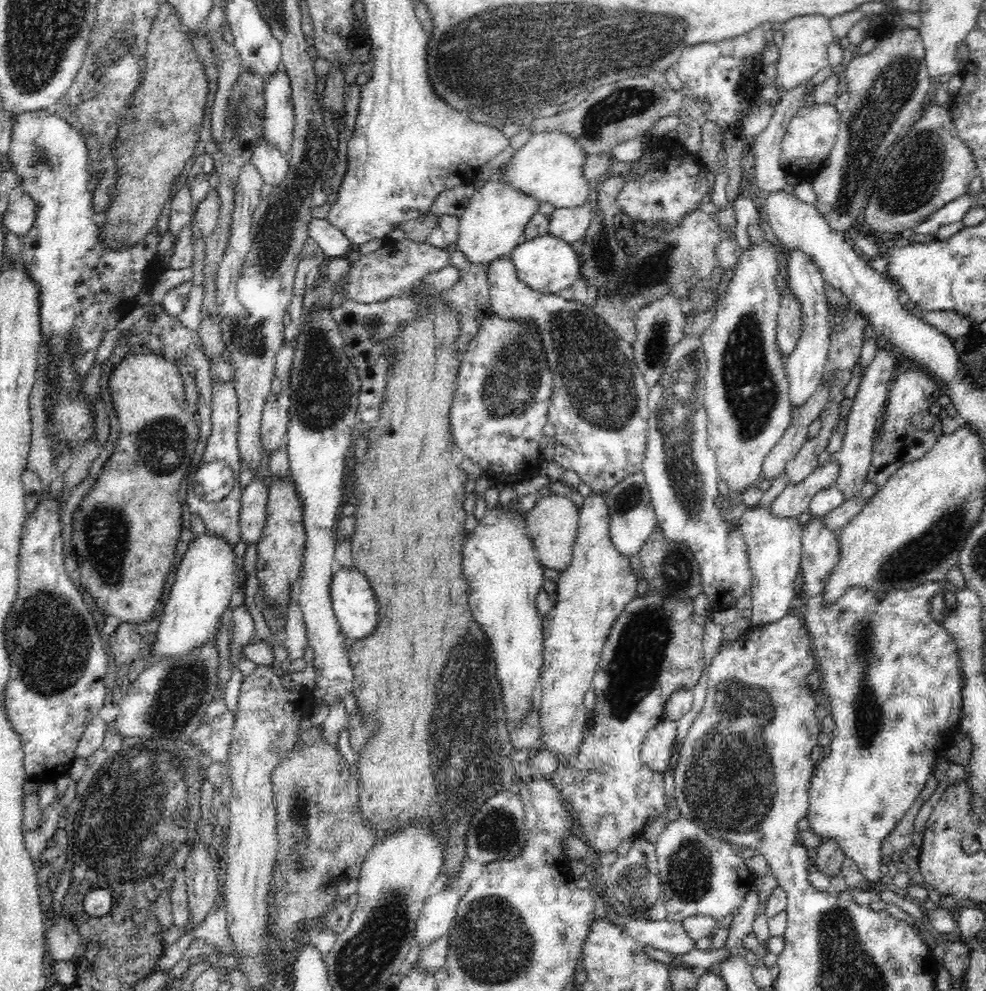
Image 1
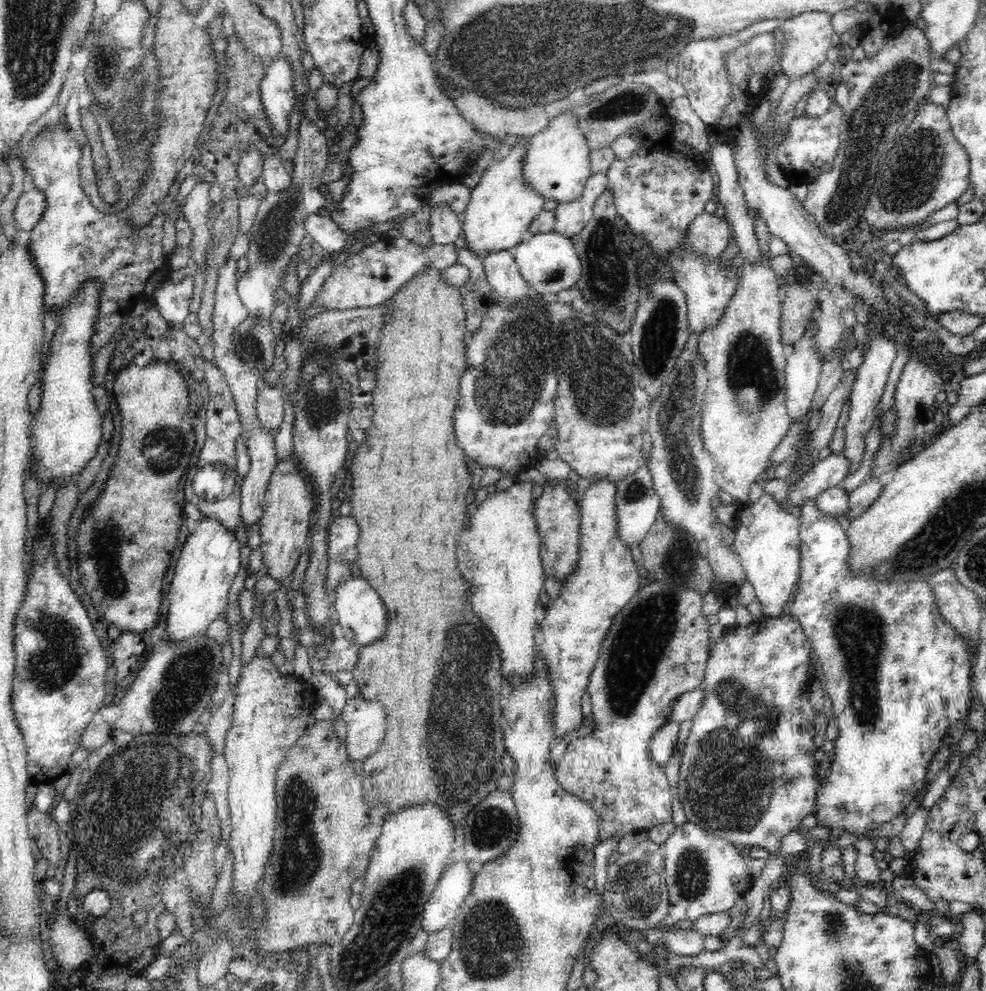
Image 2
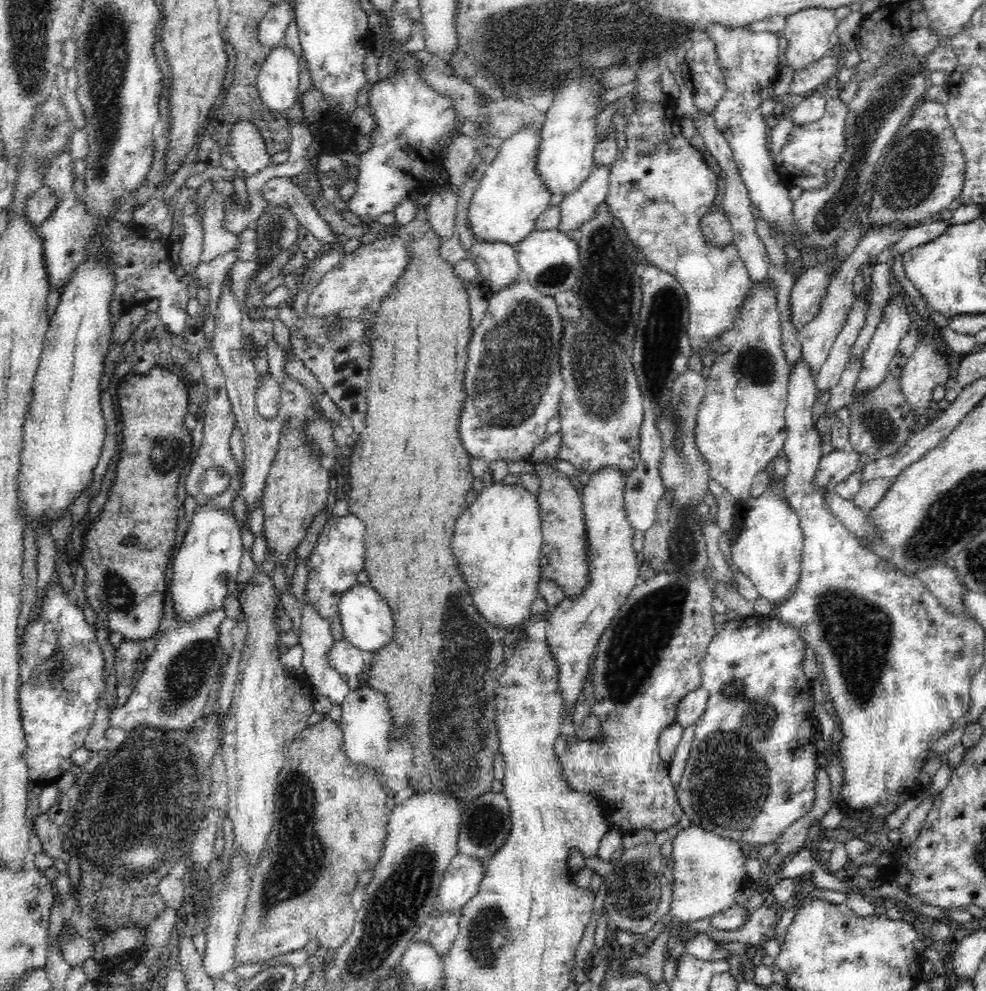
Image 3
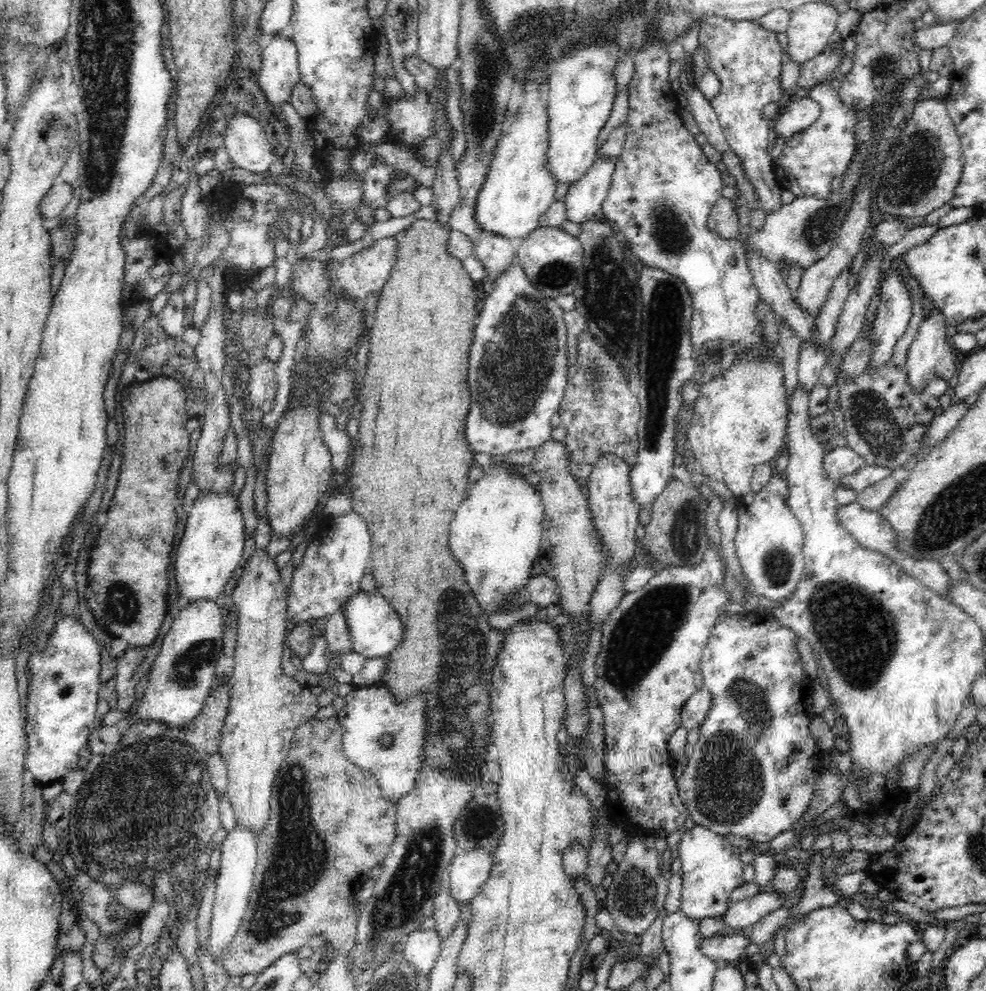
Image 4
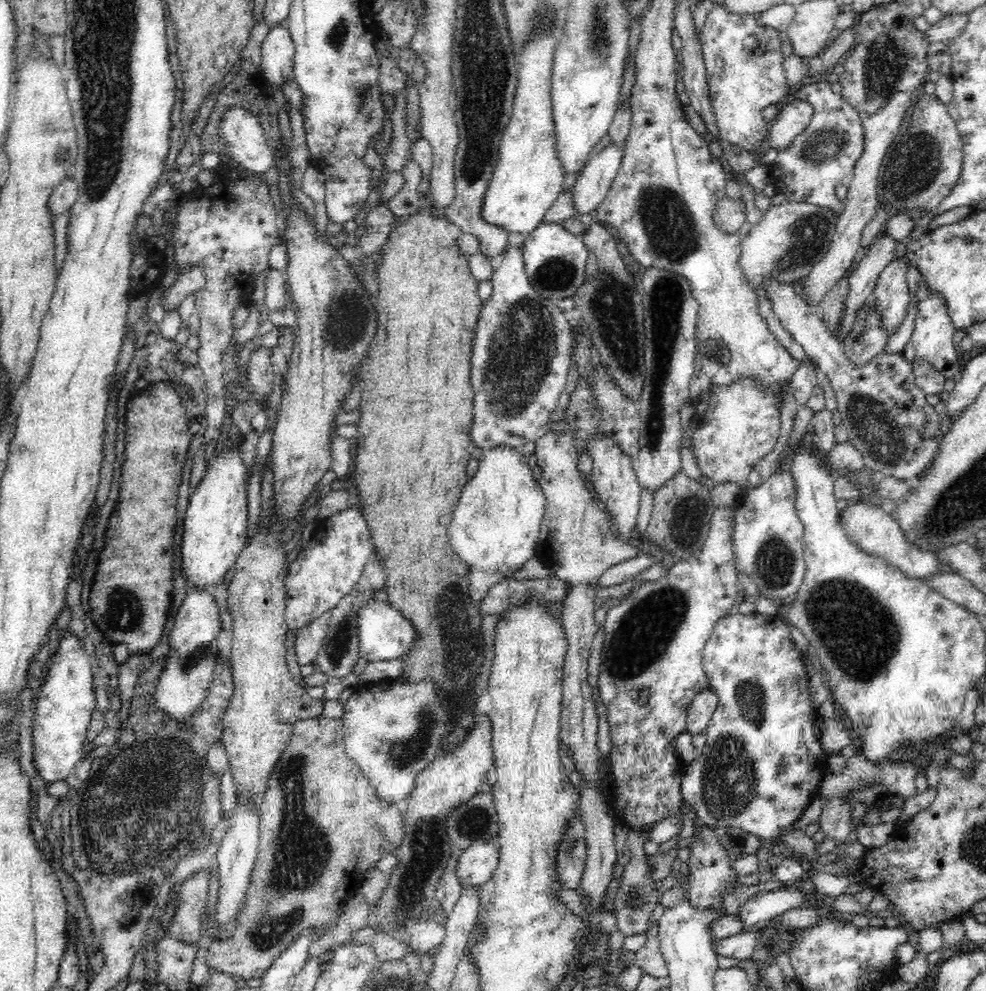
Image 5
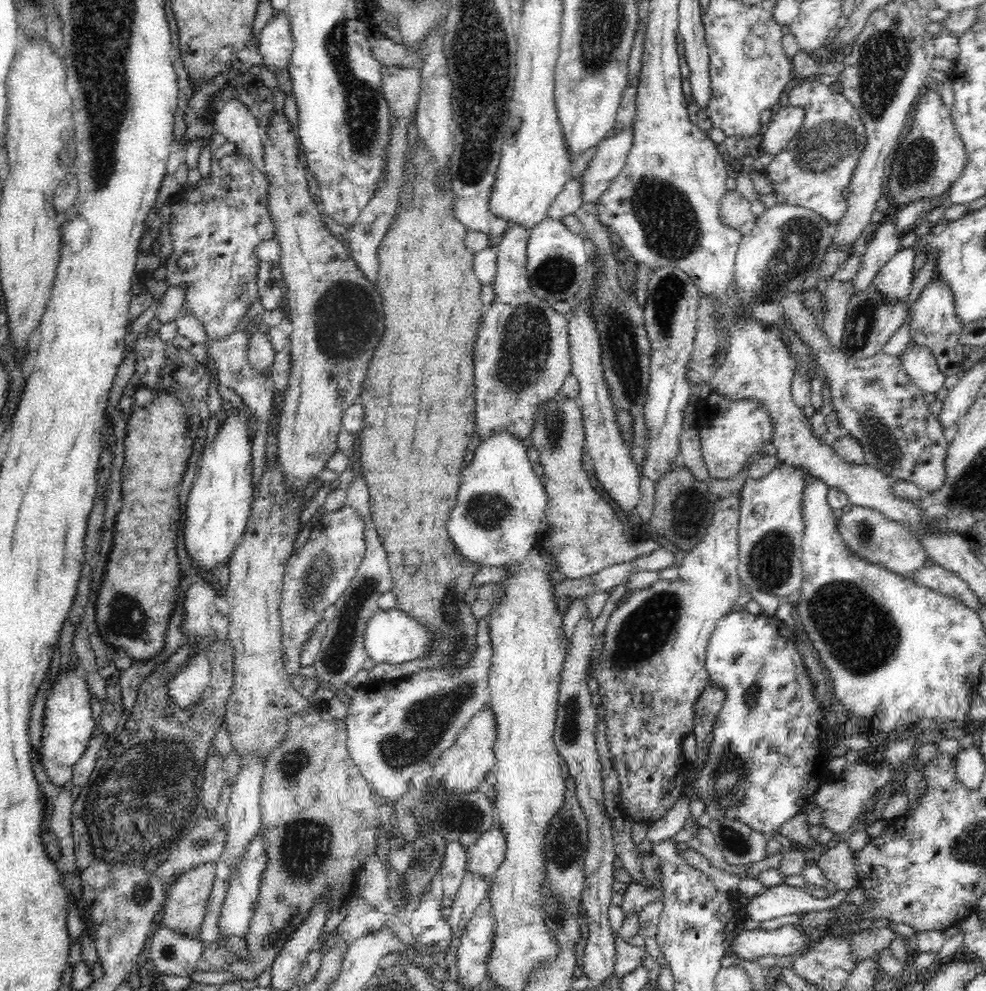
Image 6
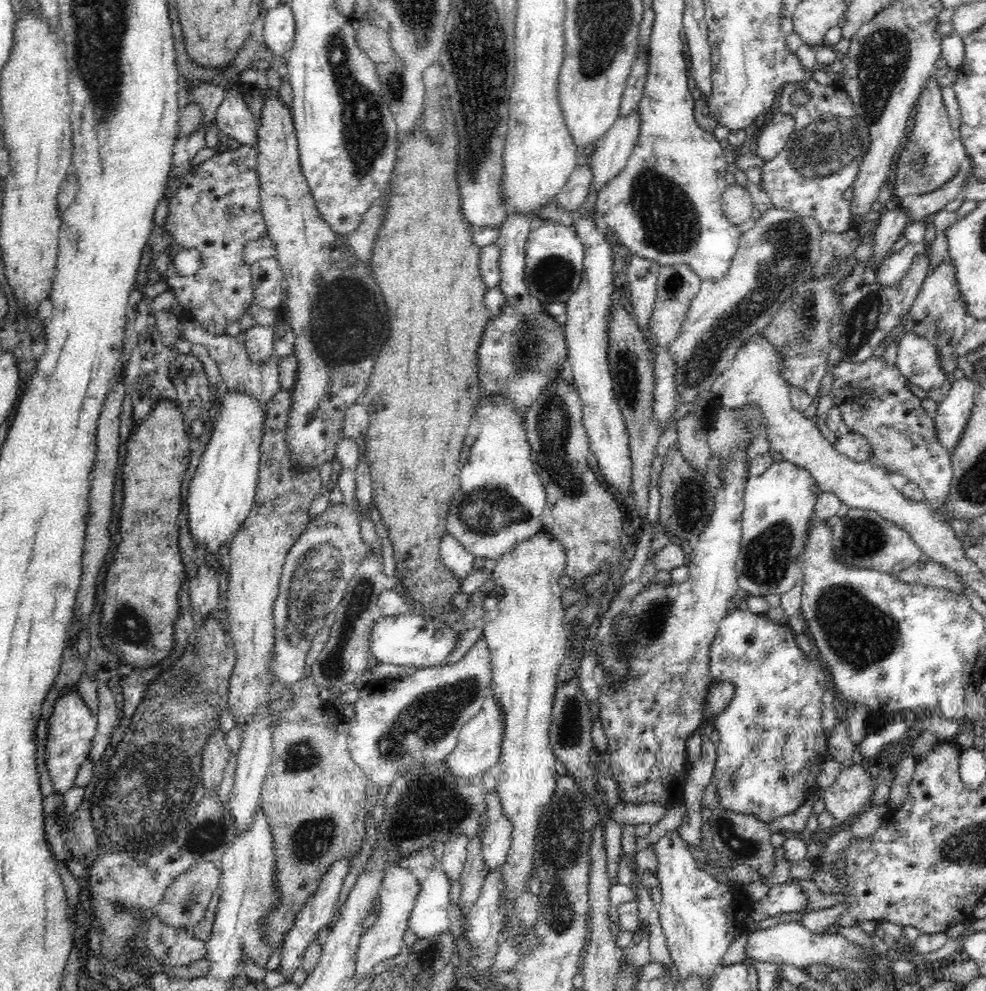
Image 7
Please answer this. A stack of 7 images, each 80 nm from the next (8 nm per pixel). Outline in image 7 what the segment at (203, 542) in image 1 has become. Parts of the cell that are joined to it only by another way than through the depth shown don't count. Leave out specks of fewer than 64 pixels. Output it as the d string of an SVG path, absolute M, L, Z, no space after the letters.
M248 391L228 392L221 395L222 408L220 408L220 418L215 416L214 426L212 426L212 440L209 440L201 461L194 473L194 480L191 480L189 493L187 494L188 504L188 528L192 539L198 548L208 551L210 556L219 554L223 546L229 546L233 540L235 530L239 528L246 516L250 512L251 505L254 504L254 497L257 491L258 473L260 468L260 442L263 439L264 420L268 418L268 404L260 401L256 395Z

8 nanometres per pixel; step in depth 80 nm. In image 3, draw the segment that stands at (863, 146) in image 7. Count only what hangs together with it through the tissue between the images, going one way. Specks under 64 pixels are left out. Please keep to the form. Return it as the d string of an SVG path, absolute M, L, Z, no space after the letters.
M831 82L829 88L822 93L827 103L824 116L810 124L794 126L785 146L779 153L773 155L780 180L789 189L800 186L803 192L812 192L811 190L826 185L828 182L824 175L826 170L833 170L845 151L844 124L846 124L848 104L839 98L839 94L836 86Z

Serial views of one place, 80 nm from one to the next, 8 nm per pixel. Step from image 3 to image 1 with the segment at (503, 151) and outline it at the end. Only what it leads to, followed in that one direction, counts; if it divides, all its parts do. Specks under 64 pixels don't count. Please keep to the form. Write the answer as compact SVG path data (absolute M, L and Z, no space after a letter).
M501 165L485 184L476 190L466 211L459 217L459 231L456 246L466 258L478 266L488 266L492 260L506 258L523 241L526 225L536 212L540 203L534 198L518 192L503 183L503 168Z

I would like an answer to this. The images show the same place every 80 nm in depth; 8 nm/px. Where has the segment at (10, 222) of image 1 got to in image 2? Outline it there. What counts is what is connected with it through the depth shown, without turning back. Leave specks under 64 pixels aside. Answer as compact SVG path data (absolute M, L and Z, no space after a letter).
M36 188L23 192L14 208L14 222L17 230L30 232L46 210L46 195Z

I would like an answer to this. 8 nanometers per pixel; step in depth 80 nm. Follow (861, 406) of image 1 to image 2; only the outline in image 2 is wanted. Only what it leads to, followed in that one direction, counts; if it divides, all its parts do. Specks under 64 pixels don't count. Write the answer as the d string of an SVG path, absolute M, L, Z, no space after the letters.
M882 332L876 337L876 339L873 338L871 340L870 349L863 356L863 361L855 376L855 384L849 396L851 409L849 410L849 418L845 424L846 438L841 452L850 463L849 472L854 472L860 466L862 458L864 458L864 452L866 452L866 434L872 428L872 420L874 420L876 408L880 404L884 386L888 382L890 366L892 366L894 358L896 358L896 342L890 336L882 335Z

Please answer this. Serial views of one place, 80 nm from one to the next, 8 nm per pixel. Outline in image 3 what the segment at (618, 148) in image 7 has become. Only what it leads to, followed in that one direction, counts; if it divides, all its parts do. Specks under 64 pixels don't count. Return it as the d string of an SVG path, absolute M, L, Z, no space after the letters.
M593 166L580 188L564 197L559 204L560 222L557 230L567 233L588 222L596 208L606 201L609 192L610 166Z

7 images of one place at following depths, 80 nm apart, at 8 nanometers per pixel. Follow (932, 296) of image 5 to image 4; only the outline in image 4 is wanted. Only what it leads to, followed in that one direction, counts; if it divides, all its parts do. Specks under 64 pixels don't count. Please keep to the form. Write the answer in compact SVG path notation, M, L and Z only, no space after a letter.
M932 302L932 310L928 316L919 324L916 339L907 353L905 368L908 373L908 386L913 388L917 394L924 394L924 388L928 380L939 376L944 380L949 380L956 372L956 351L949 344L949 338L946 335L947 320Z

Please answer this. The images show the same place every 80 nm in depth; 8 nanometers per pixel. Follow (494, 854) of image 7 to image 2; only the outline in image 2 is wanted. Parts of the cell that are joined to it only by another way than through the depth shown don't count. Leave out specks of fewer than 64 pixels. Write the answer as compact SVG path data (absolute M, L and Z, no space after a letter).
M460 858L451 864L424 905L421 929L430 933L452 925L462 901L470 894L472 883L466 860Z

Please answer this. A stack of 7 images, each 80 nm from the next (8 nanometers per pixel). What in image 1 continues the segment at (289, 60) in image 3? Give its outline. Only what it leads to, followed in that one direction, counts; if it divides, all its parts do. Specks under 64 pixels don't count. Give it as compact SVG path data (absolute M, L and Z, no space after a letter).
M280 66L277 72L266 80L264 90L266 102L264 136L285 155L291 152L295 128L291 88L291 80L286 75L286 69Z

